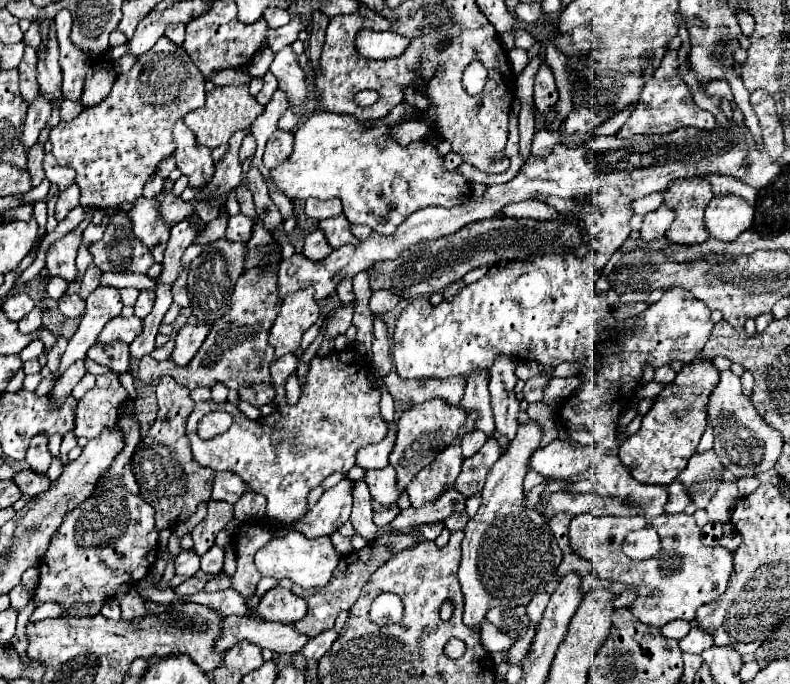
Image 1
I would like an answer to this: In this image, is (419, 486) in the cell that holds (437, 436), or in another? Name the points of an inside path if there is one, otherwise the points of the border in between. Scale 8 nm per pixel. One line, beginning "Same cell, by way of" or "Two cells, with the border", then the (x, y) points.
Two cells, with the border (404, 489), (422, 469), (430, 465), (454, 441), (459, 428), (466, 422), (466, 410)

